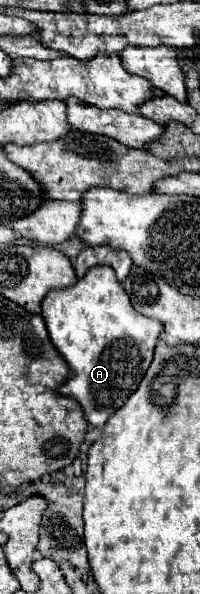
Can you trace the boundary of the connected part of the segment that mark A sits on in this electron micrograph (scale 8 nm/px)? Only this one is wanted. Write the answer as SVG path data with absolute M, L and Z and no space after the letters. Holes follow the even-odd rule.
M95 265L71 287L49 291L41 307L49 337L73 371L73 377L67 379L59 391L81 403L89 425L103 427L125 403L129 393L137 389L151 365L153 349L163 329L161 323L133 309L115 271L107 265ZM129 351L137 351L139 357L131 359Z

